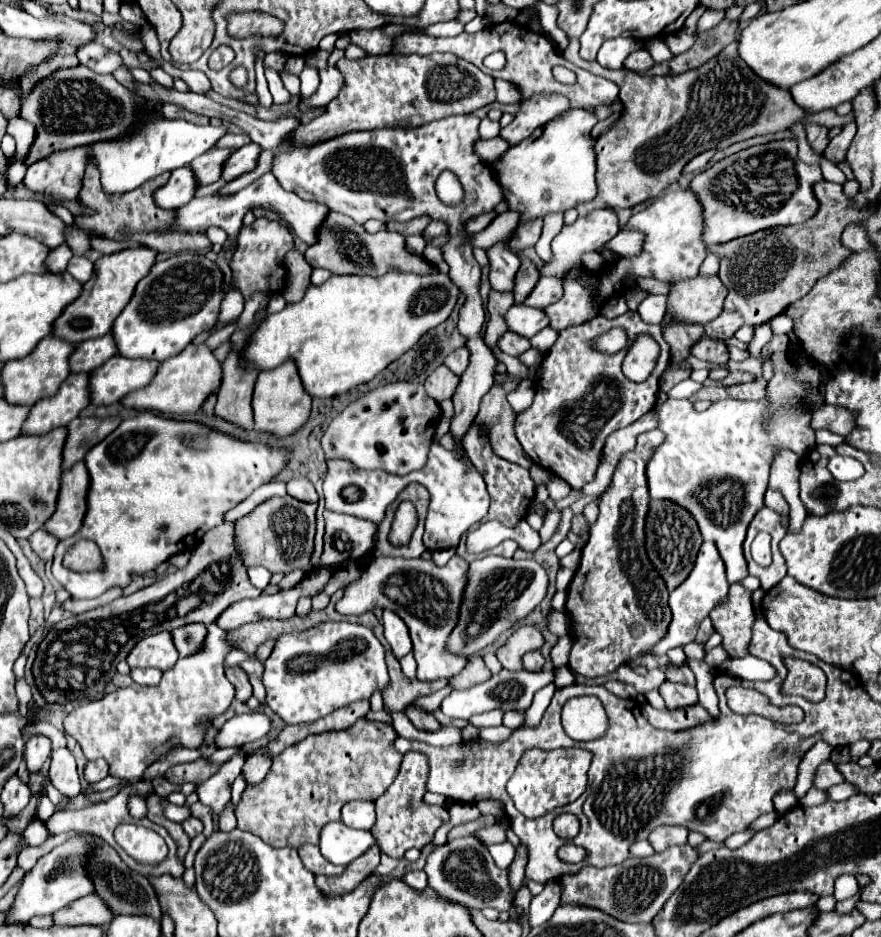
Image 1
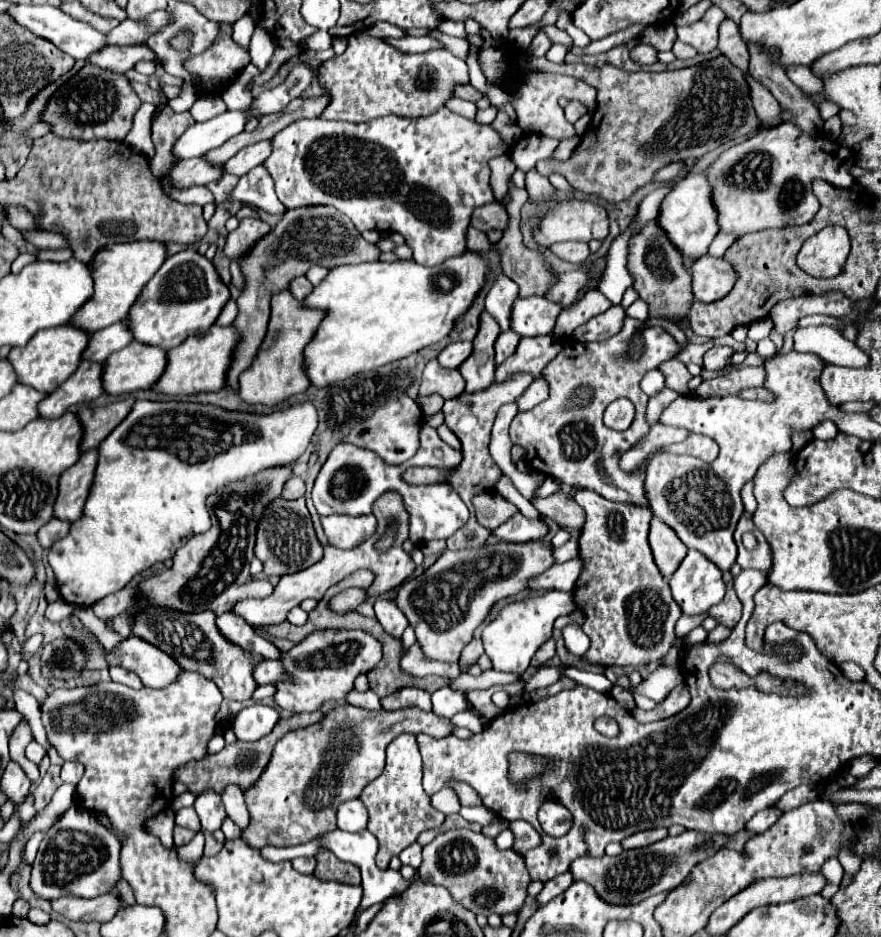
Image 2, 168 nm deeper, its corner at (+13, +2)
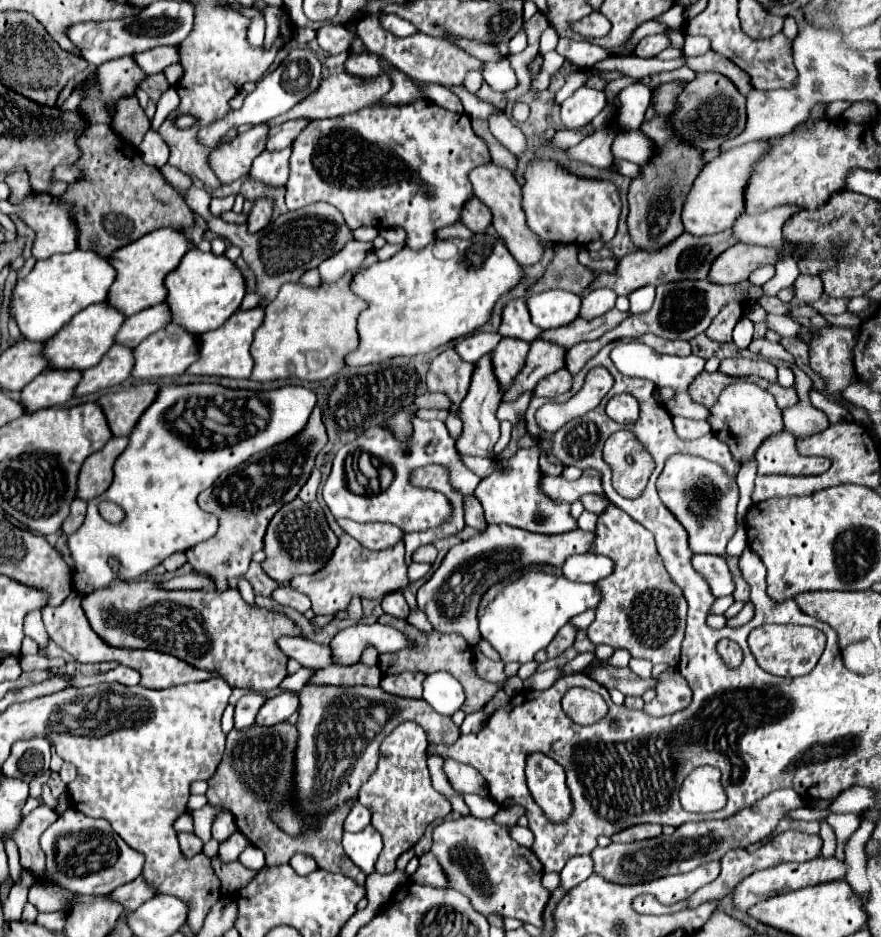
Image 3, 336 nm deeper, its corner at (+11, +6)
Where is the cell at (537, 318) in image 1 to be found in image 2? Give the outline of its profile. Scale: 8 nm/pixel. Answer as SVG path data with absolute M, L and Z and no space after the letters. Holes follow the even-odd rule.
M546 296L518 298L514 302L514 326L512 330L520 336L542 336L550 334L562 312L560 302L552 302Z

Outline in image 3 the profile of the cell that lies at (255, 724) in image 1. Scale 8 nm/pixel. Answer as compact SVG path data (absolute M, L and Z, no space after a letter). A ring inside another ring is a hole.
M286 692L264 702L260 714L256 714L256 726L274 726L278 722L288 720L298 710L298 696Z

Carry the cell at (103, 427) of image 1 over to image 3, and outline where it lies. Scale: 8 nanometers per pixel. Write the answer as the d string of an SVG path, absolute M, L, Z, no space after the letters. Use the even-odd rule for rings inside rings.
M140 384L116 394L100 396L96 402L100 404L108 426L114 436L128 436L142 412L152 404L156 398L158 386L156 384Z

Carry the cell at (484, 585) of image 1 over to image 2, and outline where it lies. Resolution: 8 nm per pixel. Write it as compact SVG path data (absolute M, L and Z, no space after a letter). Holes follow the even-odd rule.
M574 558L570 562L564 564L554 564L550 570L546 570L546 574L542 574L542 578L538 578L538 582L530 582L532 590L572 590L582 574L582 560Z

